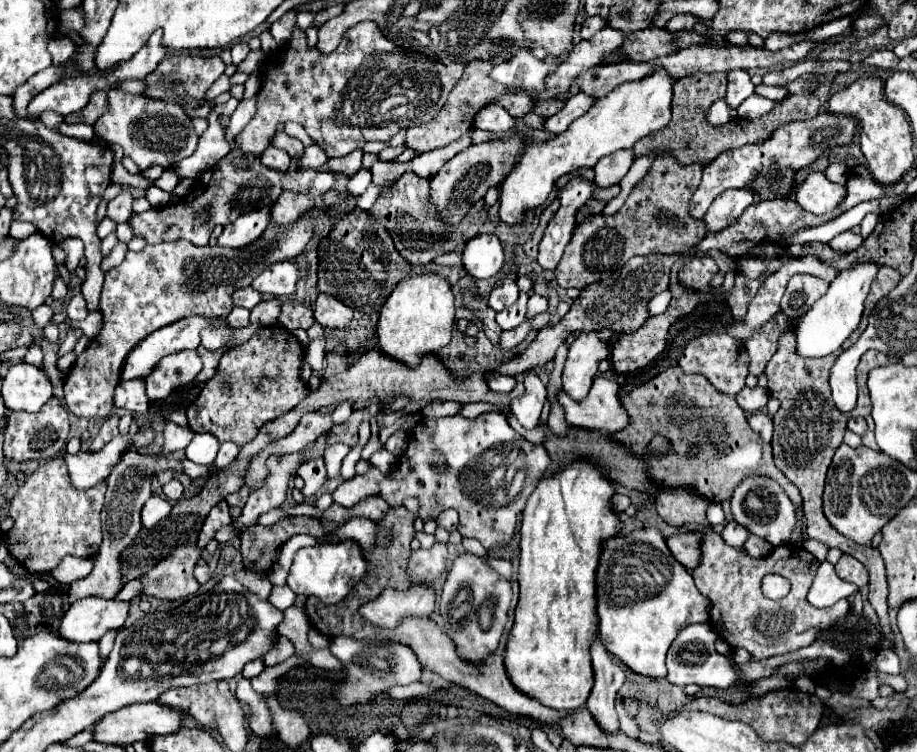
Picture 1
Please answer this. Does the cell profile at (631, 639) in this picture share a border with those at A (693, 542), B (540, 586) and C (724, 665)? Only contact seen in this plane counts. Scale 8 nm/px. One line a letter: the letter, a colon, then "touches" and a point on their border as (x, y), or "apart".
A: touches (674, 557)
B: touches (594, 578)
C: touches (675, 638)

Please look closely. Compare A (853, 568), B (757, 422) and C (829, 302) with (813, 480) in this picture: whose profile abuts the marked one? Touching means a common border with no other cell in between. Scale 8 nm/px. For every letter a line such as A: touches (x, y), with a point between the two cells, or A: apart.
A: touches (861, 563)
B: touches (772, 428)
C: touches (846, 339)

